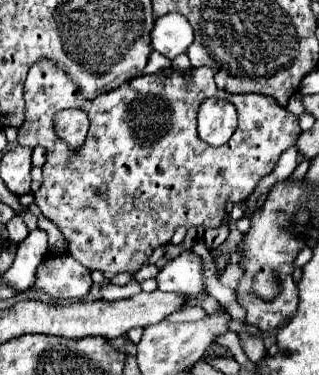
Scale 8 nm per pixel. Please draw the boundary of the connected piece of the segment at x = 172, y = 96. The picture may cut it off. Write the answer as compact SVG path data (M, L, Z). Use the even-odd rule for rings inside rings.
M39 58L29 74L27 74L27 80L25 80L25 104L27 104L27 116L25 116L25 122L21 124L19 128L19 138L17 142L19 144L39 144L47 150L47 162L43 166L43 186L35 192L35 204L39 206L39 210L43 212L45 218L49 218L59 230L61 234L65 236L67 240L67 252L77 260L81 262L83 266L87 266L89 270L101 270L105 274L107 280L111 280L115 274L121 274L121 272L129 272L129 274L137 274L137 270L147 262L147 258L153 254L153 250L157 246L161 246L163 242L169 242L175 228L177 226L185 226L185 228L193 228L193 226L203 226L203 228L219 228L223 218L225 218L225 206L227 206L227 198L229 202L241 202L245 198L249 198L249 194L253 192L253 188L257 186L257 182L265 176L265 174L271 174L281 152L285 152L287 148L295 146L299 134L301 134L301 128L299 128L299 118L295 114L291 114L287 108L279 106L279 102L275 98L269 98L265 94L259 94L257 100L229 100L231 94L227 94L225 90L219 90L215 84L205 84L205 76L197 78L197 68L193 68L189 72L189 80L193 84L185 84L185 72L177 72L177 70L163 70L163 72L155 72L155 74L145 74L145 76L139 76L139 78L133 78L131 82L119 86L117 90L113 92L107 92L107 94L101 94L97 100L93 102L87 102L81 98L77 86L71 82L71 78L49 58ZM207 98L223 98L223 100L229 100L235 108L237 108L237 116L239 116L239 124L237 124L237 130L235 134L229 138L229 144L223 144L223 146L211 146L207 142L203 142L197 134L197 110L199 106L207 100ZM55 108L85 108L87 114L89 114L89 120L91 120L91 128L89 128L89 136L85 140L85 144L73 152L69 148L69 144L65 140L61 140L57 134L55 134L55 126L53 126L53 118L55 118Z

